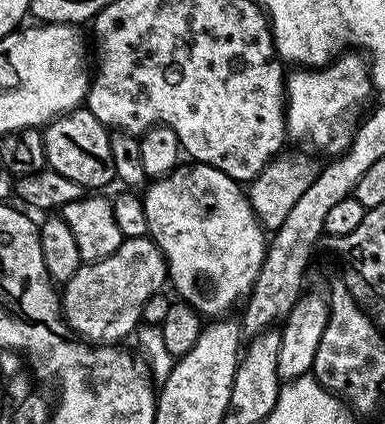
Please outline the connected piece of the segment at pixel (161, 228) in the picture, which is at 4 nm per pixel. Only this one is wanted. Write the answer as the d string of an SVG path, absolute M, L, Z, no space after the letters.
M200 163L178 164L177 168L169 174L168 177L158 177L144 190L143 200L145 202L145 210L147 211L147 227L149 228L148 236L153 238L156 245L161 248L161 253L165 257L167 266L167 277L171 282L171 289L177 292L176 296L182 301L186 301L192 309L197 310L205 319L217 319L228 311L232 305L240 306L242 302L249 296L249 292L253 290L255 279L259 275L259 271L263 267L263 259L267 252L267 233L260 221L258 221L253 208L249 206L248 196L243 192L242 186L238 182L232 181L227 175L223 175L223 171L219 171L210 165L202 165Z

